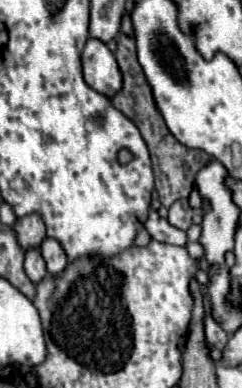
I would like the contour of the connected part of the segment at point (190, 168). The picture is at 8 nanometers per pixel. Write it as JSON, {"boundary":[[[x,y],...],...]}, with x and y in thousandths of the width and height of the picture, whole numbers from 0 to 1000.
{"boundary":[[[492,90],[483,95],[483,131],[475,131],[492,178],[508,188],[508,229],[459,255],[459,265],[517,291],[583,338],[607,379],[616,379],[616,399],[632,415],[632,446],[640,446],[640,487],[657,497],[657,518],[674,534],[707,534],[731,513],[764,513],[789,497],[789,477],[814,456],[814,446],[855,430],[872,420],[872,405],[847,389],[814,389],[814,384],[781,384],[748,369],[731,369],[731,358],[715,358],[707,338],[682,327],[682,312],[665,307],[665,291],[649,286],[640,265],[632,265],[632,245],[616,235],[616,219],[599,214],[583,168],[566,162],[566,137],[558,137],[558,111],[541,95]]]}

